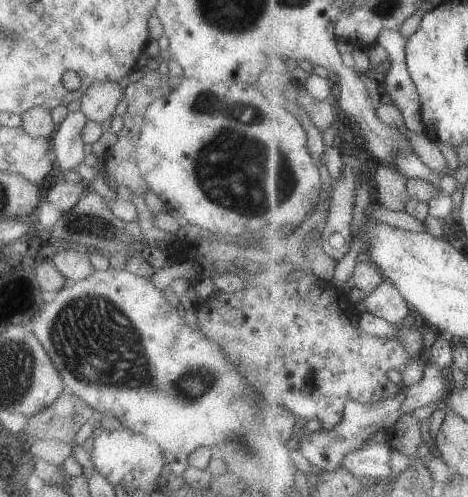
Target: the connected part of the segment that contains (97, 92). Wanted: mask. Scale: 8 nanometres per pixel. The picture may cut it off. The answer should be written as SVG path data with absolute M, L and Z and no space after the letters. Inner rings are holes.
M95 82L81 96L81 111L88 121L103 123L113 117L115 108L124 96L124 90L118 82Z

